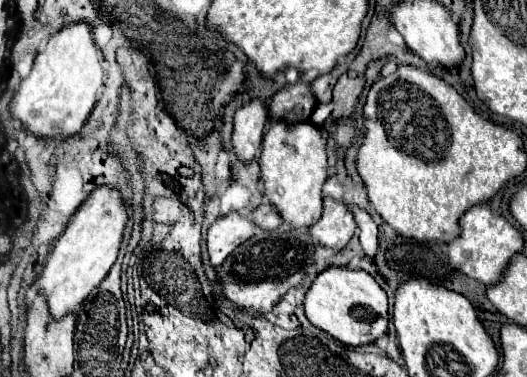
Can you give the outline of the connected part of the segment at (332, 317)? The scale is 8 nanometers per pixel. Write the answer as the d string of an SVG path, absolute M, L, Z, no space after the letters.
M328 267L312 283L304 299L304 313L308 321L330 333L344 345L368 345L386 333L388 299L374 277L366 271L352 271L348 267Z

